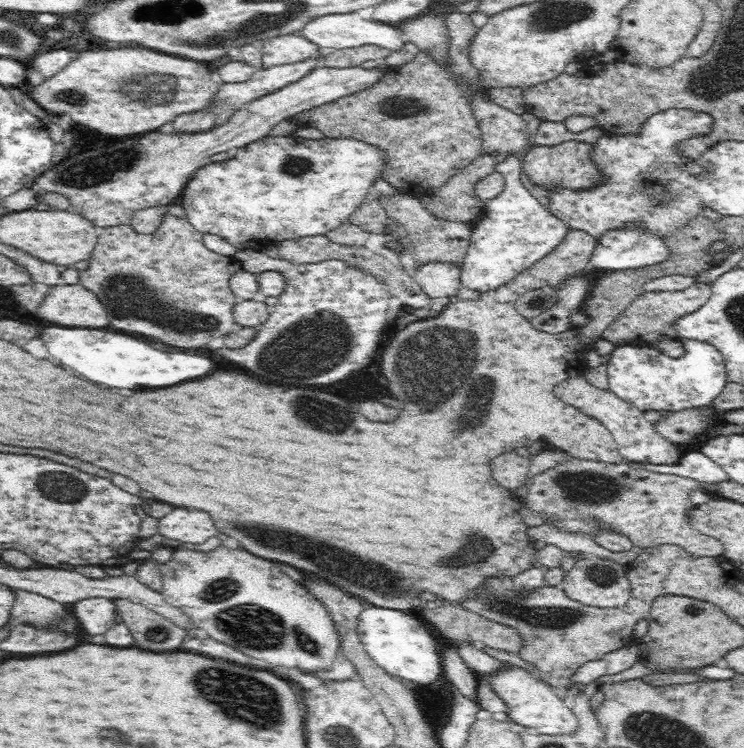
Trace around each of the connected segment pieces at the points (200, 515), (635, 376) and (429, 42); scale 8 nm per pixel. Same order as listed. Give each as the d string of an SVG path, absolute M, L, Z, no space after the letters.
M174 508L170 514L158 520L157 534L164 539L188 544L202 544L206 538L216 536L214 524L206 512Z
M678 337L684 354L677 359L659 355L650 347L622 344L613 350L607 366L610 392L639 408L646 421L656 425L665 411L680 412L710 406L728 384L724 355L702 340Z
M431 10L418 18L407 20L395 27L402 32L405 40L415 43L419 49L434 48L438 55L444 54L446 35L442 28L444 14L434 13Z

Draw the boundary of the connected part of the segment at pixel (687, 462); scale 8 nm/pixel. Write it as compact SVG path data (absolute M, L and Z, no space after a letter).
M691 451L678 458L674 464L640 464L631 463L632 466L642 466L648 470L661 471L670 474L677 474L684 478L698 482L698 484L714 484L725 479L722 469L715 465L708 457L700 451Z

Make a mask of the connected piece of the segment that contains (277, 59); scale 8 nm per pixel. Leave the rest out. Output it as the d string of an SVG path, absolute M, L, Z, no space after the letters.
M298 34L278 35L262 42L263 67L294 63L312 57L319 48Z

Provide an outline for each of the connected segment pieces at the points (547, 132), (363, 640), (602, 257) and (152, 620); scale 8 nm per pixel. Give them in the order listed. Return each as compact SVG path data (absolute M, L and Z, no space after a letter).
M541 121L536 134L531 138L531 142L533 146L542 148L564 145L570 141L588 143L598 138L604 132L601 128L588 129L582 132L571 132L566 128L564 122Z
M371 604L365 606L355 615L354 624L357 628L358 642L376 666L384 669L396 679L428 684L439 682L442 674L438 642L426 629L423 620L388 607Z
M618 232L597 241L589 264L608 271L633 271L661 265L670 257L671 250L656 237L636 232Z
M122 599L113 602L116 615L120 617L120 622L126 624L138 648L158 652L178 650L186 638L186 632L181 626L176 626L172 620L154 612L150 607Z

